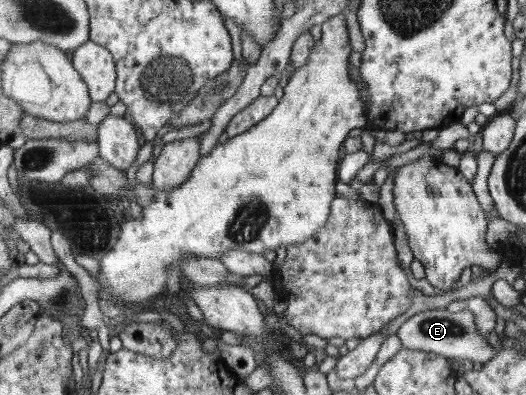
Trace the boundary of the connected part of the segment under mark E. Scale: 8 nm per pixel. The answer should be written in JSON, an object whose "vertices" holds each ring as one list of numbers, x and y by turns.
{"vertices":[[446,309,417,312,401,323,397,335,403,349,431,352,447,359,463,359,467,365,474,362,486,364,498,351,495,340,477,333,473,315,465,309,457,312,448,312]]}

